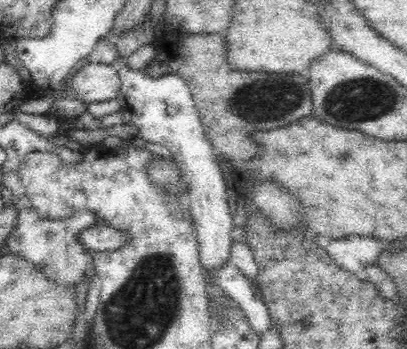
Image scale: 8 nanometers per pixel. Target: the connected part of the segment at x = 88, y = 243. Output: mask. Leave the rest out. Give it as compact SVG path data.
M93 225L85 228L77 234L77 239L87 253L97 251L113 251L126 244L127 237L113 230L109 225Z

